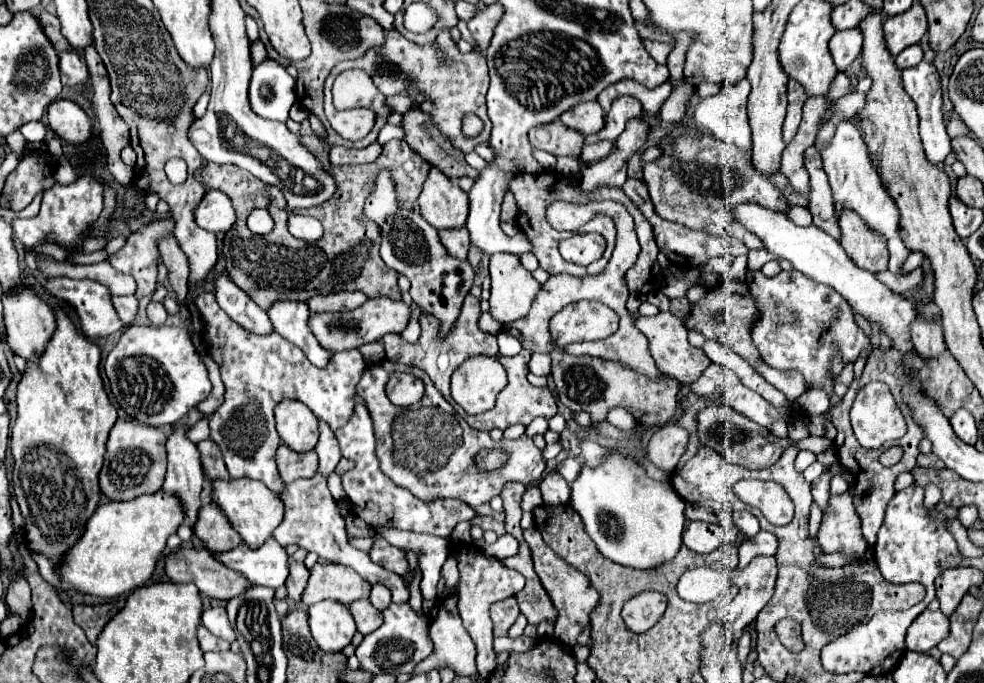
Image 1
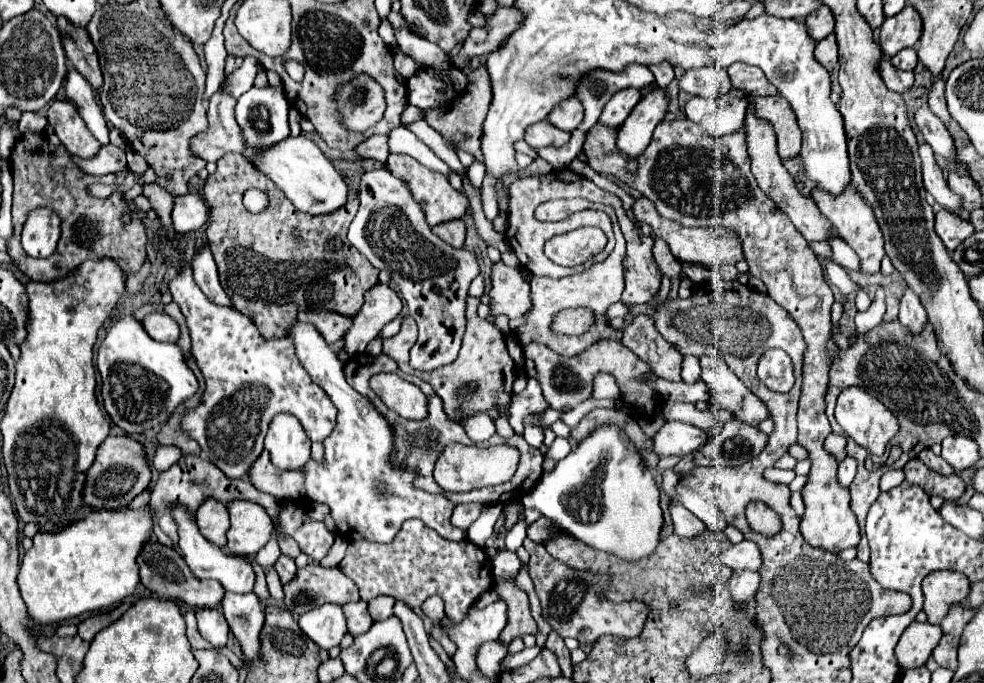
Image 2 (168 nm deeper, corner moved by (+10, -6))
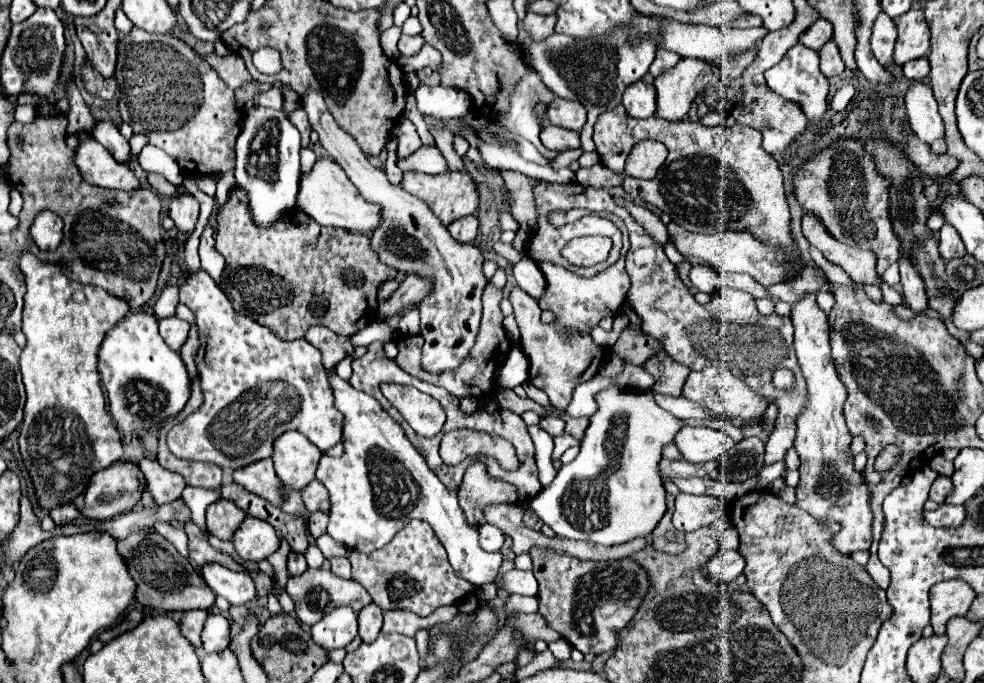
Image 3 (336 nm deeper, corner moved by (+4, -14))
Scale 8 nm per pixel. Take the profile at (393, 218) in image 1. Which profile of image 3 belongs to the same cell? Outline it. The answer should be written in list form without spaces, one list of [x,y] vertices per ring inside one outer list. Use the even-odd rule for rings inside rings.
[[[308,87],[304,91],[302,105],[328,155],[346,171],[348,179],[358,187],[360,195],[366,201],[382,205],[382,225],[372,233],[370,239],[372,249],[380,255],[380,261],[396,267],[402,273],[414,271],[418,275],[434,279],[432,295],[418,305],[422,315],[420,335],[424,337],[422,367],[432,373],[456,369],[460,361],[470,353],[482,319],[482,291],[486,287],[486,279],[482,273],[484,259],[480,249],[452,239],[448,229],[424,201],[416,199],[400,185],[392,185],[386,179],[384,171],[372,167],[366,155],[360,151],[358,143],[336,125],[334,117],[326,109],[322,95],[316,93],[316,89]]]

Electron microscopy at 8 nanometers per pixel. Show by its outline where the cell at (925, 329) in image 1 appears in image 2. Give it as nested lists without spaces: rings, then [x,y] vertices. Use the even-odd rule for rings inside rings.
[[[906,289],[902,301],[900,301],[900,315],[898,321],[914,335],[918,335],[926,323],[928,323],[928,315],[918,299],[918,295],[914,295],[910,289]]]

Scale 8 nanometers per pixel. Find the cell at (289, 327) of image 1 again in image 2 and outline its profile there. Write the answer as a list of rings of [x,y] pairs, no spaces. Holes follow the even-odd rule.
[[[296,321],[290,325],[286,337],[294,341],[296,357],[312,381],[328,393],[334,407],[338,409],[336,427],[324,439],[326,465],[318,465],[314,461],[306,463],[306,495],[312,501],[320,501],[330,507],[338,535],[346,541],[366,539],[376,543],[390,543],[404,521],[420,519],[444,539],[466,539],[466,531],[460,531],[450,523],[454,503],[442,495],[414,489],[410,485],[414,481],[414,473],[392,465],[394,445],[388,421],[378,415],[368,399],[364,399],[346,383],[342,363],[332,351],[332,345],[328,345],[322,335],[318,335],[318,329]]]

